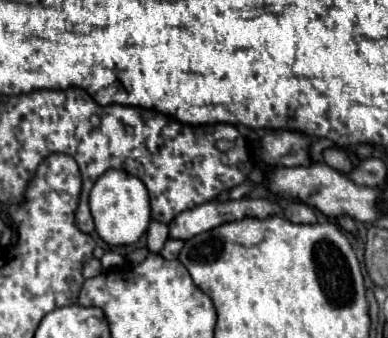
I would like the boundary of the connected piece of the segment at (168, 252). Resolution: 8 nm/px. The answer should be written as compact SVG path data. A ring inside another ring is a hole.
M166 241L166 245L164 245L164 249L160 251L160 255L164 257L164 259L176 259L178 257L178 253L180 253L180 249L182 249L182 241Z

